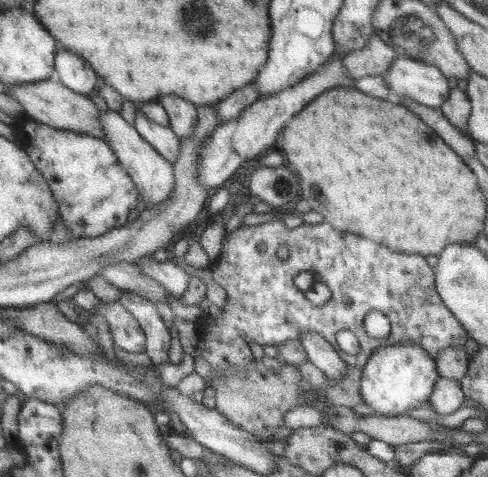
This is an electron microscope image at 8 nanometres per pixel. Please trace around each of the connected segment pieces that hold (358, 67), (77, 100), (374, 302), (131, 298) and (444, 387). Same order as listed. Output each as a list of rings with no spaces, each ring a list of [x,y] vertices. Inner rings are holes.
[[[374,34],[360,50],[348,51],[342,56],[342,63],[354,80],[360,77],[382,75],[386,76],[392,67],[392,62],[398,58],[394,47],[386,44]]]
[[[50,78],[36,82],[14,83],[4,90],[11,100],[16,99],[25,108],[25,113],[37,122],[50,124],[52,127],[64,128],[67,131],[86,133],[88,136],[106,140],[100,124],[100,109],[87,96],[76,92],[72,87],[66,86],[62,80]]]
[[[272,220],[258,225],[246,226],[242,225],[235,232],[228,233],[226,239],[223,241],[222,252],[218,257],[218,260],[214,261],[214,264],[210,266],[210,271],[212,273],[212,278],[215,283],[220,285],[226,293],[228,294],[228,300],[224,308],[222,308],[222,314],[215,316],[208,313],[204,313],[202,318],[196,322],[198,324],[199,338],[197,339],[197,355],[204,358],[208,361],[213,371],[216,370],[228,370],[228,368],[234,368],[234,370],[250,370],[250,364],[254,357],[252,356],[250,346],[246,341],[253,340],[256,344],[261,345],[262,347],[266,345],[273,345],[280,347],[286,340],[300,340],[301,336],[305,334],[306,331],[314,331],[317,334],[320,334],[335,350],[340,354],[340,357],[347,362],[348,365],[355,367],[364,368],[367,360],[370,359],[370,356],[374,353],[374,350],[378,348],[387,348],[388,346],[395,346],[396,344],[403,344],[404,342],[410,342],[411,344],[420,344],[430,356],[434,359],[437,358],[437,355],[444,349],[454,346],[459,348],[467,342],[467,332],[462,324],[454,317],[454,314],[444,305],[444,302],[441,300],[441,296],[438,295],[436,284],[435,284],[435,269],[432,269],[428,265],[426,258],[424,256],[416,256],[416,254],[402,254],[402,252],[394,252],[394,250],[388,250],[384,246],[380,246],[378,242],[372,242],[372,240],[366,240],[362,236],[354,236],[354,234],[348,234],[342,230],[336,230],[332,228],[332,225],[326,220],[320,222],[320,224],[306,224],[302,223],[296,228],[288,228],[282,220]],[[280,246],[288,246],[289,257],[286,260],[282,260],[278,257],[278,248]],[[377,311],[382,312],[385,316],[388,316],[388,319],[391,323],[391,334],[384,339],[371,338],[366,334],[366,329],[364,329],[364,318],[366,314],[370,312]],[[340,330],[351,330],[356,337],[358,337],[360,342],[360,347],[362,352],[356,354],[356,356],[350,356],[346,352],[342,352],[336,342],[336,334]]]
[[[124,291],[124,293],[123,293],[123,294],[122,294],[122,297],[121,297],[121,298],[120,298],[120,299],[119,299],[119,300],[118,300],[118,301],[116,301],[116,302],[119,302],[119,304],[122,304],[122,305],[123,305],[123,306],[125,306],[125,308],[126,308],[126,309],[128,309],[128,310],[129,310],[129,312],[130,312],[130,313],[132,313],[132,314],[133,314],[133,316],[134,316],[134,317],[135,317],[135,318],[136,318],[136,320],[137,320],[137,321],[138,321],[138,322],[140,322],[140,324],[141,324],[141,327],[142,327],[142,328],[143,328],[143,332],[144,332],[144,334],[145,334],[145,346],[144,346],[144,348],[145,348],[145,351],[146,351],[146,353],[147,353],[147,354],[148,354],[148,356],[149,356],[149,357],[150,357],[150,359],[151,359],[151,361],[152,361],[152,366],[151,366],[151,367],[147,367],[147,366],[140,366],[140,367],[146,367],[146,369],[154,369],[154,370],[155,370],[155,368],[156,368],[156,366],[157,366],[157,370],[159,370],[159,366],[160,366],[160,365],[162,365],[162,364],[166,364],[166,362],[169,362],[169,359],[168,359],[168,358],[169,358],[169,354],[168,354],[168,352],[169,352],[169,350],[170,350],[170,347],[171,347],[171,332],[170,332],[170,329],[168,329],[168,326],[166,326],[166,322],[164,322],[164,320],[162,320],[162,318],[161,318],[161,317],[160,317],[160,314],[158,314],[158,312],[157,312],[157,309],[156,309],[156,308],[155,308],[155,304],[154,304],[154,303],[152,303],[152,302],[151,302],[151,301],[148,301],[148,300],[147,300],[147,299],[146,299],[146,298],[143,298],[143,296],[140,296],[140,295],[138,295],[138,294],[137,294],[137,293],[134,293],[134,292],[129,292],[129,291]]]
[[[439,377],[430,395],[429,404],[439,416],[446,416],[462,407],[464,397],[460,381]]]

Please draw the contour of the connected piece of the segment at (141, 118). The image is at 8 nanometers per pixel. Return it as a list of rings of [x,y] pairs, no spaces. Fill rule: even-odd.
[[[140,109],[136,111],[134,126],[141,133],[142,138],[156,149],[158,154],[174,164],[180,155],[181,140],[169,126],[148,119],[144,115],[144,111],[140,111]]]

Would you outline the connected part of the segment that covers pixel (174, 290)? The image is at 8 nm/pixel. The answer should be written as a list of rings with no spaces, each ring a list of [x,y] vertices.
[[[146,255],[140,257],[136,265],[145,276],[153,278],[173,297],[181,298],[190,283],[190,276],[172,259],[160,262]]]

